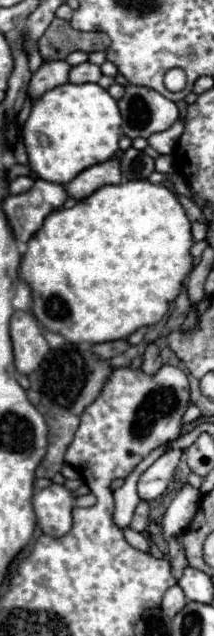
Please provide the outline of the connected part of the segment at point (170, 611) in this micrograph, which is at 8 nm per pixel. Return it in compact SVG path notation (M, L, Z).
M173 585L173 587L169 587L169 589L165 591L161 609L165 611L167 617L175 617L175 615L185 607L185 603L187 603L187 599L185 599L181 587L179 587L179 585Z

